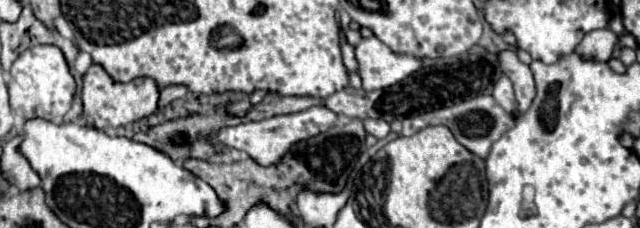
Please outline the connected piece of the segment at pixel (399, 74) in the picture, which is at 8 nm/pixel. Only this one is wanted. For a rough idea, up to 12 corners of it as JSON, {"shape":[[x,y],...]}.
{"shape":[[377,37],[355,47],[365,91],[387,89],[421,67]]}

